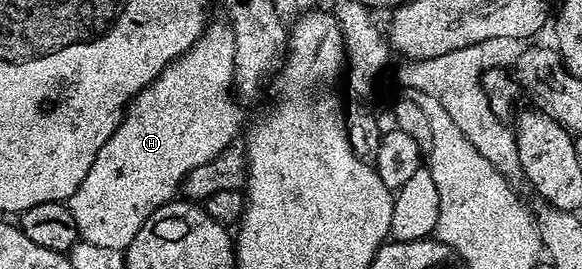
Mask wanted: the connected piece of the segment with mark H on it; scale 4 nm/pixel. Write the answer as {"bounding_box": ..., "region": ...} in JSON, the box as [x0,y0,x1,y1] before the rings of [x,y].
{"bounding_box":[68,20,243,251],"region":[[[211,20],[198,42],[184,55],[169,61],[158,78],[141,89],[126,106],[122,122],[116,127],[112,139],[100,147],[92,167],[88,167],[88,175],[84,175],[84,183],[80,183],[80,187],[76,187],[70,196],[68,204],[72,219],[76,219],[81,240],[96,243],[96,247],[125,251],[132,239],[136,239],[136,231],[144,227],[148,215],[155,213],[161,205],[175,200],[192,167],[208,163],[235,144],[234,136],[237,135],[238,128],[239,133],[243,128],[234,88],[236,35],[232,35],[229,20],[221,20]]]}

